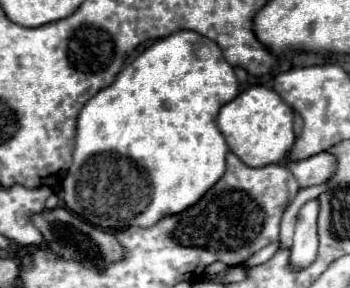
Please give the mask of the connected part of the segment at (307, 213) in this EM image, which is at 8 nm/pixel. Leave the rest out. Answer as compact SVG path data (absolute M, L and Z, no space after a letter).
M317 199L307 201L299 211L291 247L291 261L297 269L311 265L317 257L317 213L319 213Z

